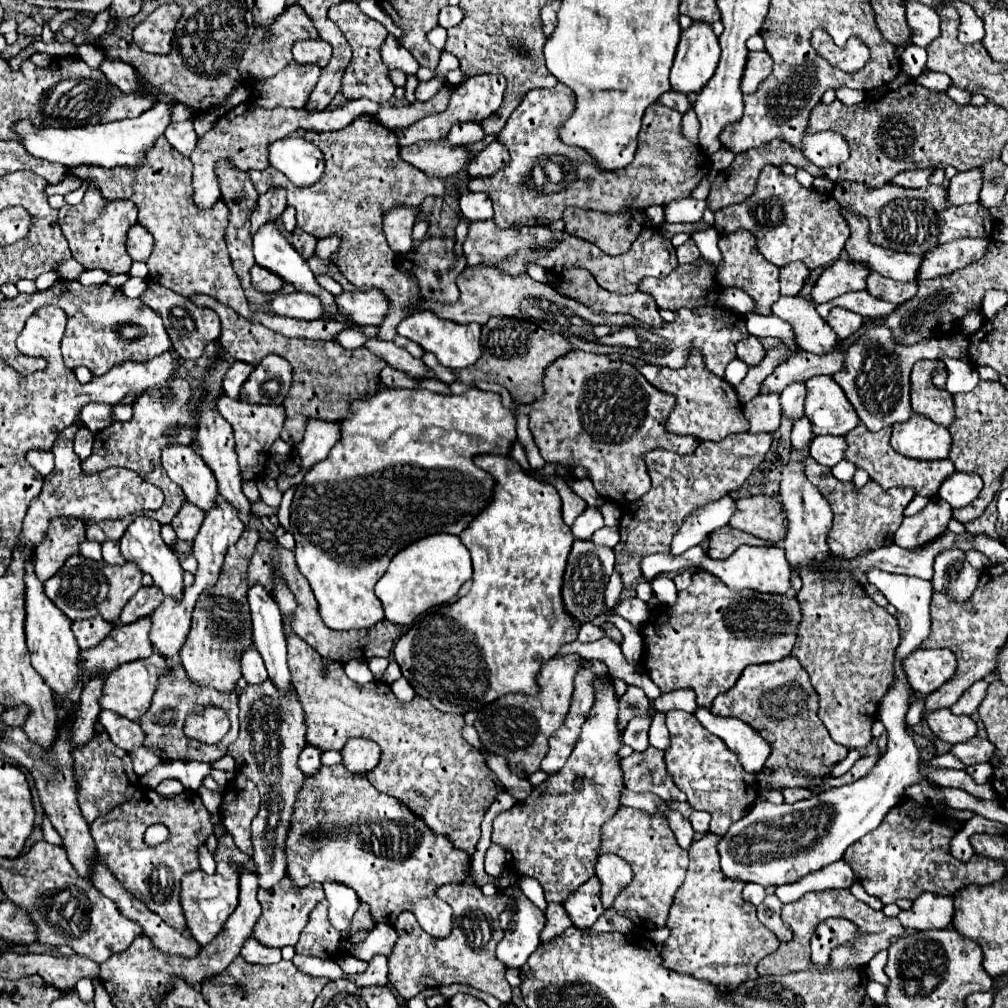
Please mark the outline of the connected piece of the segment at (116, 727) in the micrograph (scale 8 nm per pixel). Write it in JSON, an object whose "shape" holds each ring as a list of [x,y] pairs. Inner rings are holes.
{"shape":[[[100,714],[100,724],[110,734],[112,742],[126,752],[132,752],[144,744],[146,734],[138,722],[132,722],[118,714]]]}

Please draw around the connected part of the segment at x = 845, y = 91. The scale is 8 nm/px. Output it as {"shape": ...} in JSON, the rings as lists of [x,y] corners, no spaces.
{"shape":[[[842,86],[842,88],[836,90],[836,98],[838,98],[840,102],[844,102],[844,104],[854,104],[854,102],[864,100],[864,92],[862,92],[862,90],[852,90],[852,88]]]}

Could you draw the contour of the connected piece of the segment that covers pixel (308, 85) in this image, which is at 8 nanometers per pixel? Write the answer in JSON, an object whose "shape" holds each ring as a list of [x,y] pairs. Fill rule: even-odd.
{"shape":[[[288,64],[282,72],[254,86],[254,102],[262,108],[304,108],[320,76],[320,68]]]}

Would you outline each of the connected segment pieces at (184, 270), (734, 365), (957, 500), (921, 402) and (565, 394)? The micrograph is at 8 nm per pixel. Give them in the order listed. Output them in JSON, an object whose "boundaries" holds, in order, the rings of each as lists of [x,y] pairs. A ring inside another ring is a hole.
{"boundaries":[[[[160,138],[156,146],[148,152],[148,158],[144,158],[144,166],[132,168],[116,168],[116,170],[100,170],[94,168],[88,170],[88,166],[82,166],[80,170],[70,170],[70,174],[78,178],[90,178],[90,184],[98,186],[100,192],[108,200],[128,198],[138,206],[138,222],[154,236],[154,250],[148,264],[148,278],[152,282],[158,282],[182,296],[192,296],[196,292],[214,296],[222,304],[236,310],[240,316],[260,322],[266,328],[292,336],[292,338],[308,338],[308,340],[334,340],[334,336],[344,330],[346,326],[340,326],[340,322],[332,320],[294,320],[294,318],[280,318],[280,316],[268,316],[264,312],[252,310],[248,306],[248,300],[244,296],[244,290],[240,286],[240,278],[236,278],[236,272],[230,264],[224,230],[228,226],[228,206],[220,198],[212,208],[200,210],[194,204],[194,188],[192,188],[192,160],[188,156],[182,156],[178,150],[174,150],[166,138]]],[[[734,358],[734,360],[728,364],[728,368],[726,368],[726,380],[728,380],[732,386],[736,386],[736,384],[740,384],[740,382],[744,380],[746,372],[748,372],[748,366],[746,366],[744,362],[740,362],[740,358]]],[[[956,472],[940,486],[938,496],[946,500],[952,508],[964,508],[980,494],[980,490],[982,490],[982,478],[978,474]]],[[[920,360],[912,368],[912,410],[928,416],[936,424],[950,426],[956,418],[954,414],[954,396],[932,384],[932,374],[942,360]]],[[[570,350],[568,354],[556,358],[556,362],[552,362],[544,372],[544,396],[530,404],[530,432],[546,462],[586,468],[590,480],[594,482],[594,488],[602,498],[618,504],[628,504],[648,492],[644,454],[664,448],[684,456],[692,454],[698,446],[698,440],[694,436],[676,436],[664,430],[664,420],[672,406],[674,398],[648,384],[632,364],[624,360],[614,362],[608,356],[600,354]]]]}

